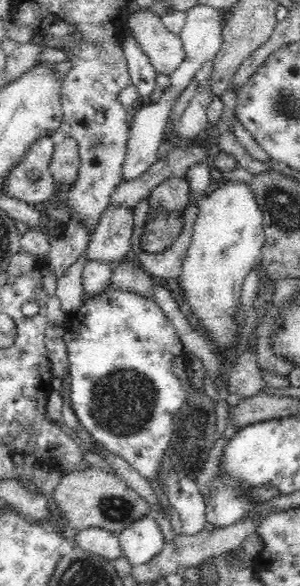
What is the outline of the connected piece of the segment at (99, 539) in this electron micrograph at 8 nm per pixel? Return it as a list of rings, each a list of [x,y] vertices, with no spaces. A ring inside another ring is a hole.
[[[86,528],[76,534],[76,546],[114,562],[122,555],[117,534],[100,528]]]

